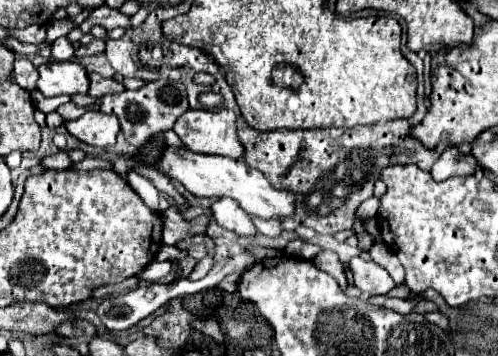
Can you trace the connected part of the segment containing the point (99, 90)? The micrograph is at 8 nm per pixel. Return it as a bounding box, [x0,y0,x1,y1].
[88,73,124,99]

